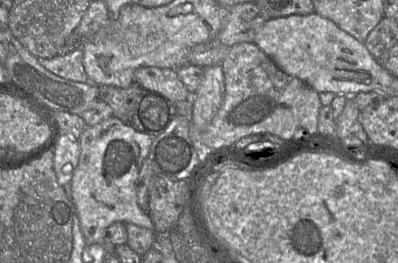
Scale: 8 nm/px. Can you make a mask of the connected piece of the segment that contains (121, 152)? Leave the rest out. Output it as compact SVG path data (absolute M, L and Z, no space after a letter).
M112 116L96 125L86 126L78 141L80 156L70 183L73 204L86 241L102 243L105 229L115 222L154 230L148 213L139 207L136 195L139 169L149 154L153 137Z

